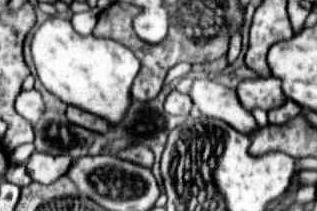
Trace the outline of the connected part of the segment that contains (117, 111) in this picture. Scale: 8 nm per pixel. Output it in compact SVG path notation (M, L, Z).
M50 16L32 36L32 60L40 82L48 92L78 106L86 112L118 124L130 104L130 86L140 70L138 58L120 42L110 38L96 38L94 34L82 36L72 28L70 20Z

